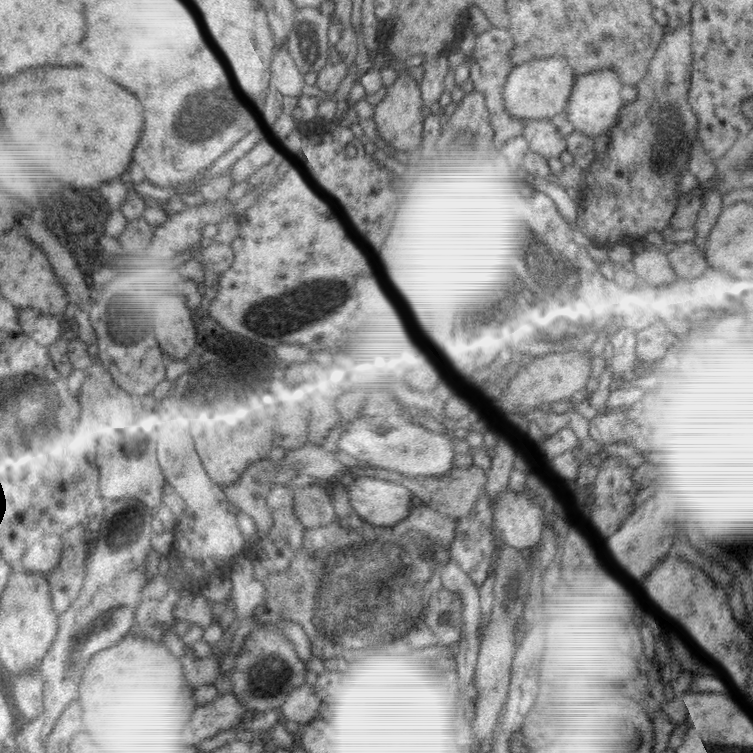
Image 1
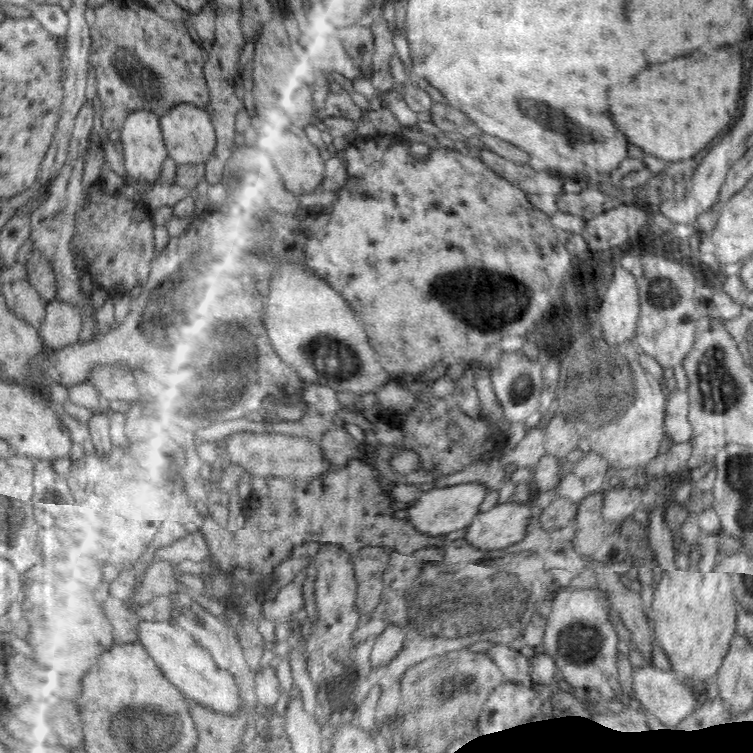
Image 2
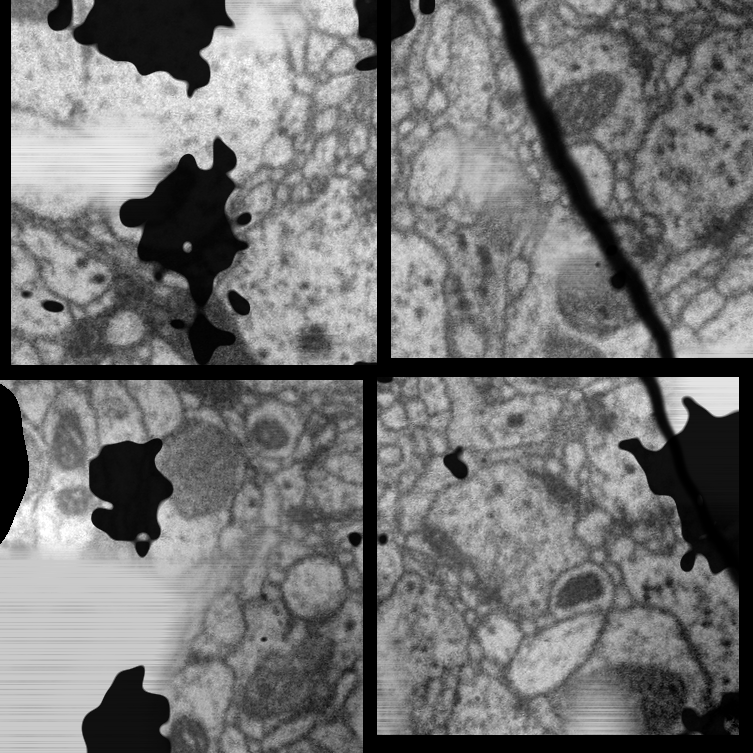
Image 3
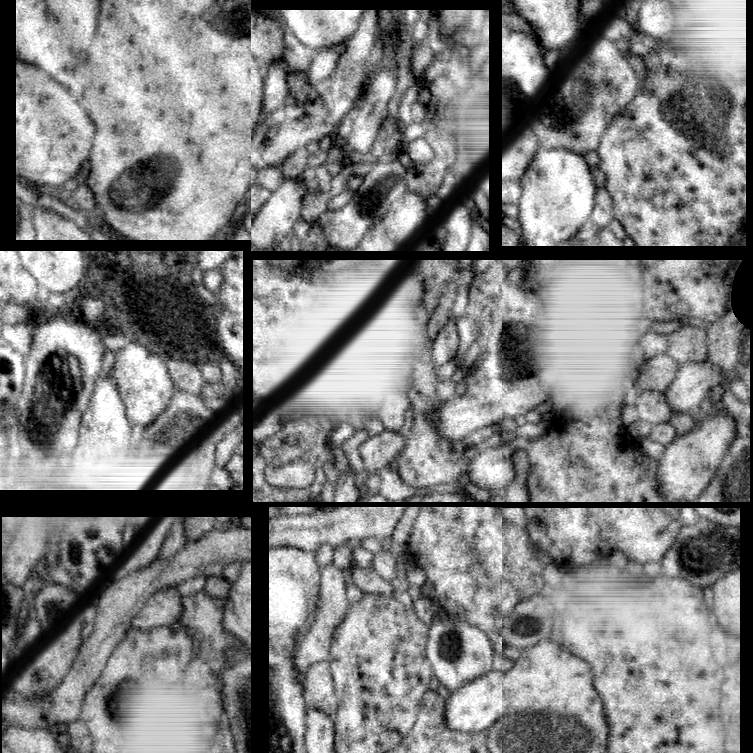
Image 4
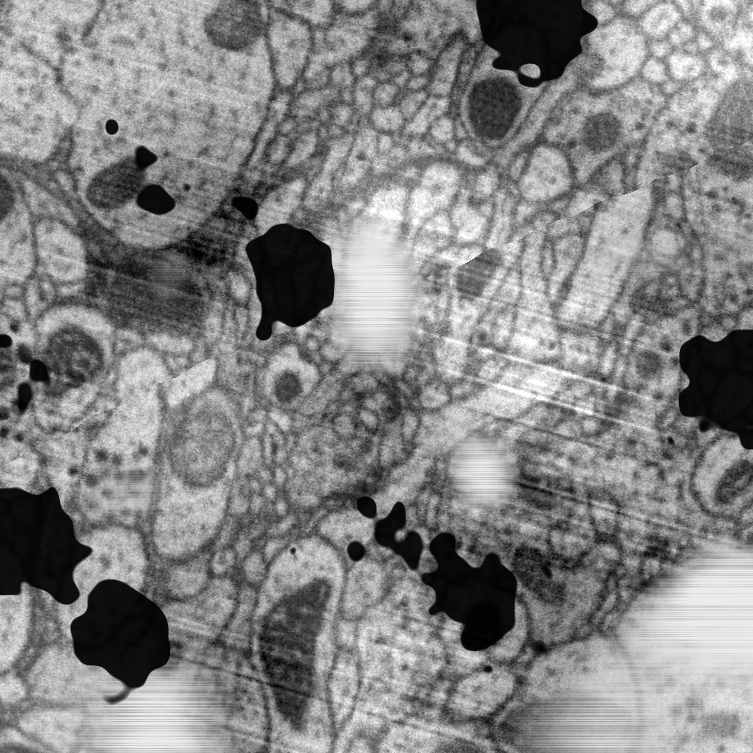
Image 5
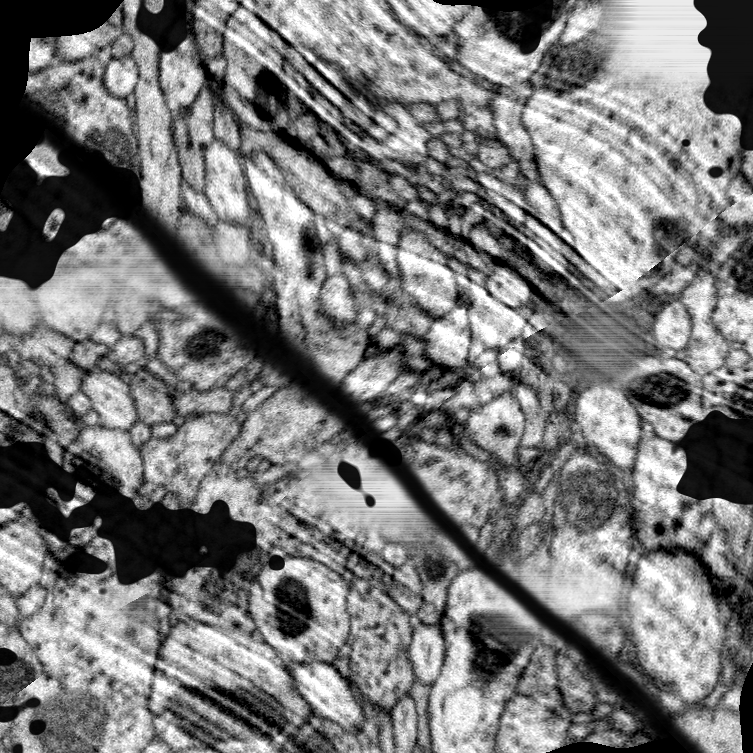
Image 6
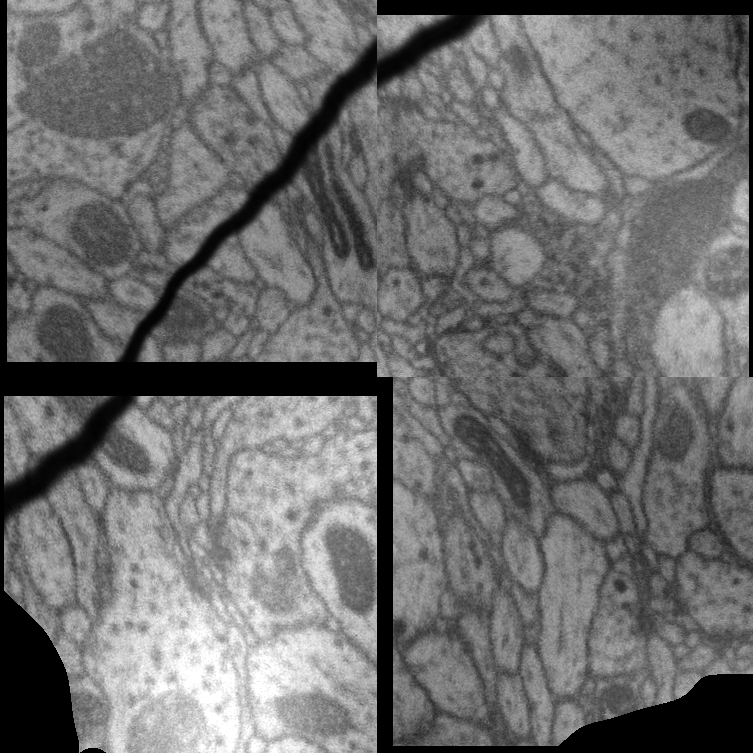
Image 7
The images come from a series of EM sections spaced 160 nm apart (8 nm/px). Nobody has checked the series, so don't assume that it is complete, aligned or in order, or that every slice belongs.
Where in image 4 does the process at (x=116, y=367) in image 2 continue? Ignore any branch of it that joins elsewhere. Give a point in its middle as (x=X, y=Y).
(x=658, y=374)

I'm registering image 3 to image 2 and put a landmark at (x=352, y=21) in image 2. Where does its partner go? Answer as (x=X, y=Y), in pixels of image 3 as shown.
(x=352, y=34)

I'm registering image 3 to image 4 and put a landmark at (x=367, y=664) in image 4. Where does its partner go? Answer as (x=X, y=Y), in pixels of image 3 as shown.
(x=397, y=649)

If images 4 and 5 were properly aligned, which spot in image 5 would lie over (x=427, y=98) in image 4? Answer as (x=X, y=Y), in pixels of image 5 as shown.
(x=449, y=75)

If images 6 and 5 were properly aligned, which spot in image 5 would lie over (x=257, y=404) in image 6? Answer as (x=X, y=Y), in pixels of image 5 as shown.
(x=576, y=421)

